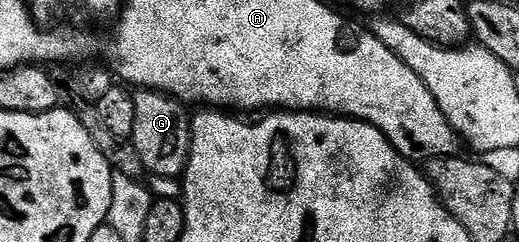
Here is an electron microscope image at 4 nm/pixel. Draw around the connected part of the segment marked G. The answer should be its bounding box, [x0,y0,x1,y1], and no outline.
[131,90,193,177]

